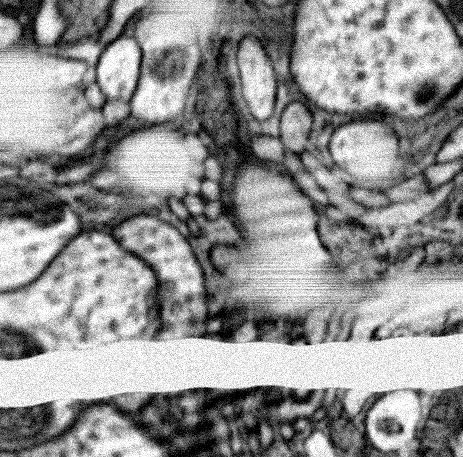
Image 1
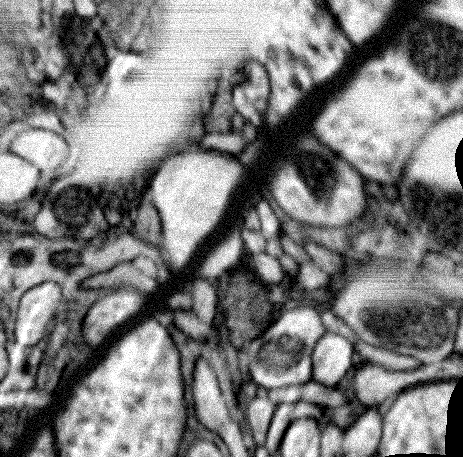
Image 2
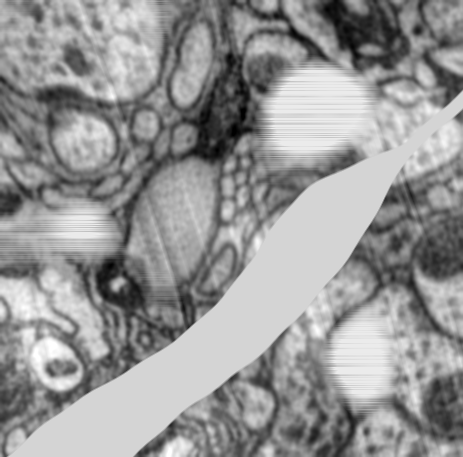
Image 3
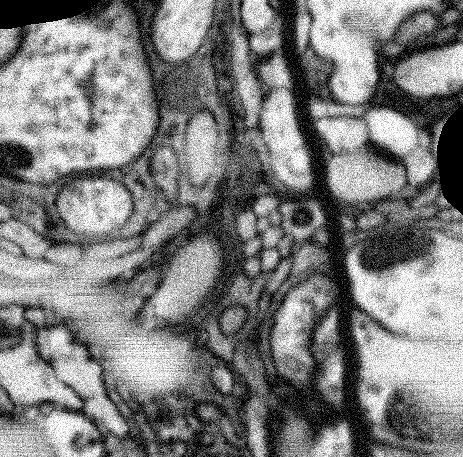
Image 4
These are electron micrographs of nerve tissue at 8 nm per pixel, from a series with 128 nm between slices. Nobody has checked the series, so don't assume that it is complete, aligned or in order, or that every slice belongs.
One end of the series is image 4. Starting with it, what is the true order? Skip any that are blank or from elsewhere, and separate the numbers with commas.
4, 1, 3, 2

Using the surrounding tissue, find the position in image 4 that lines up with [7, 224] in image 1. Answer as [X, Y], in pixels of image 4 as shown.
[420, 270]

